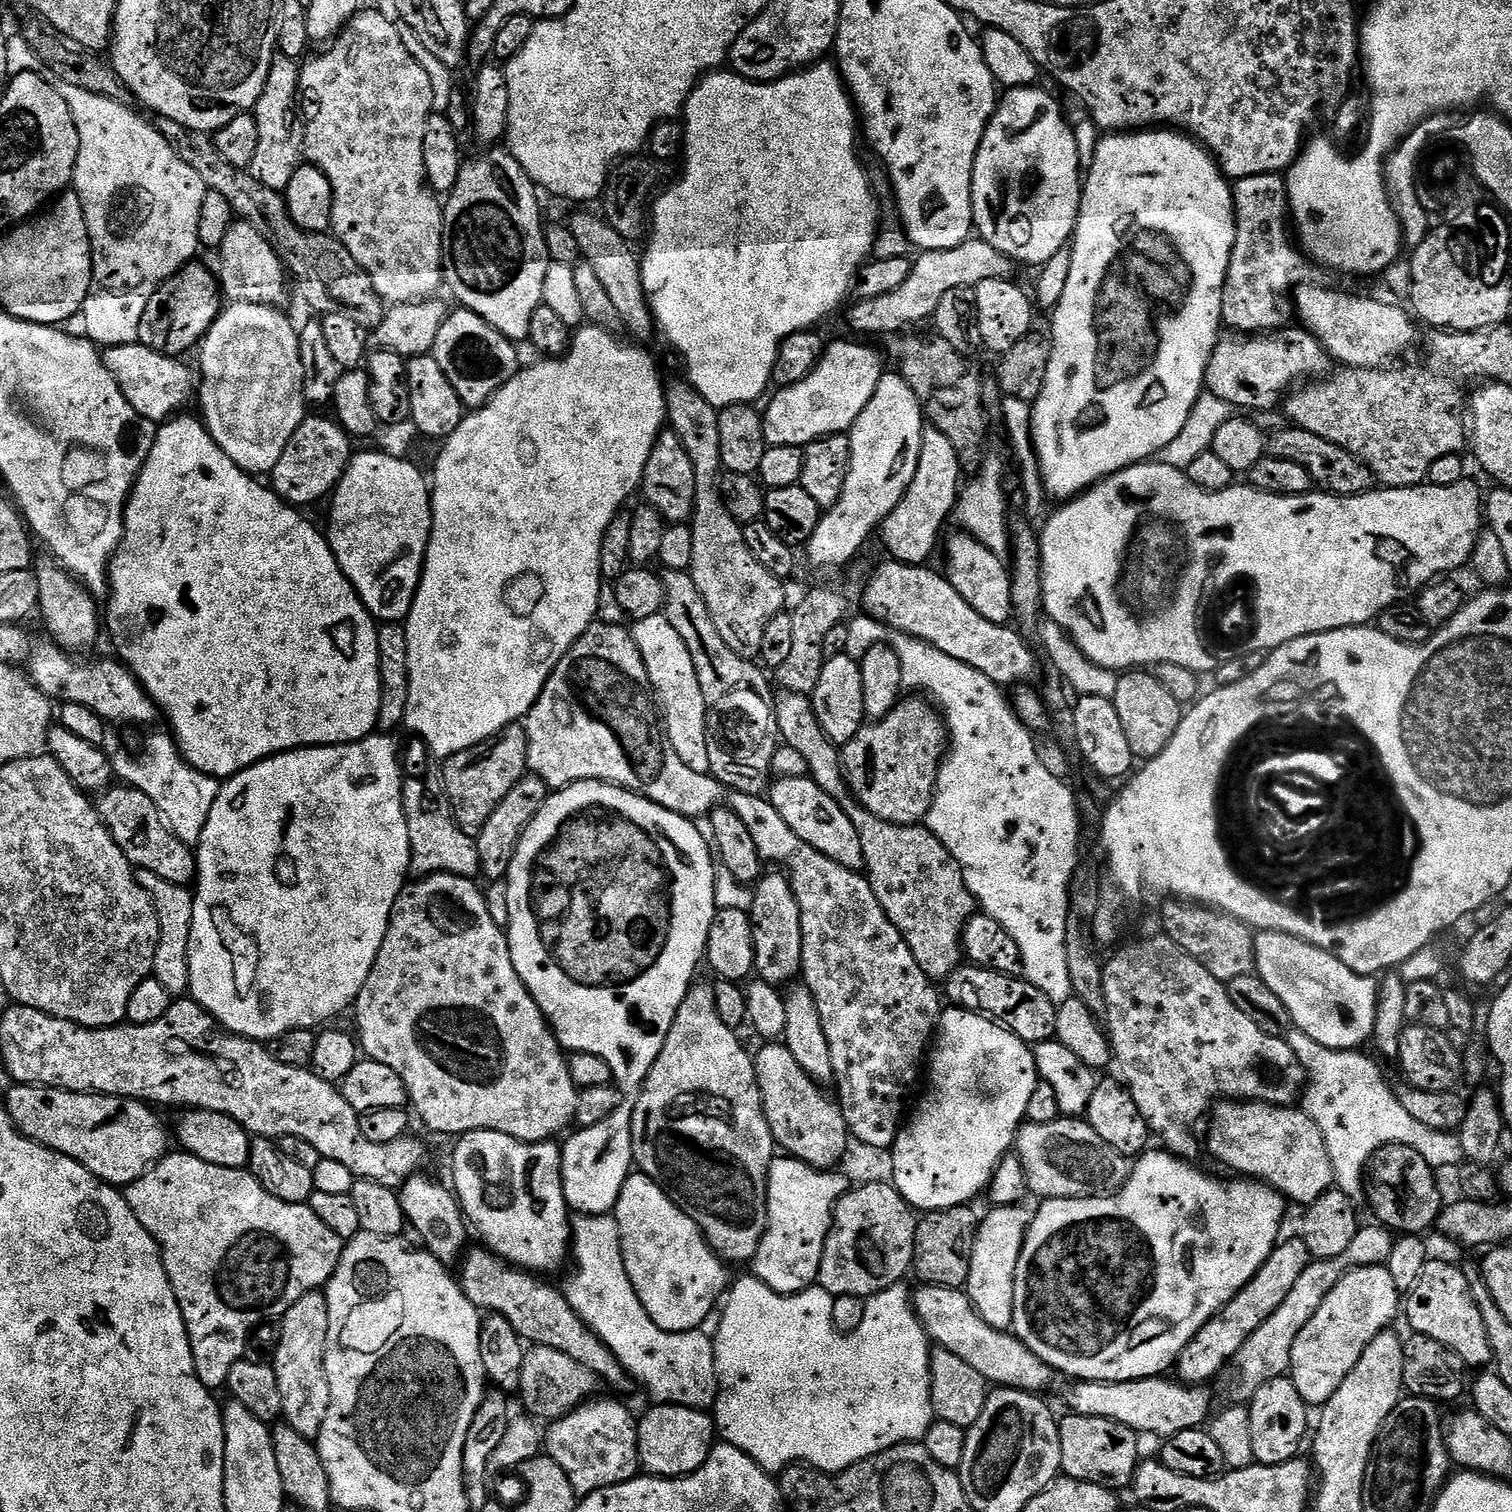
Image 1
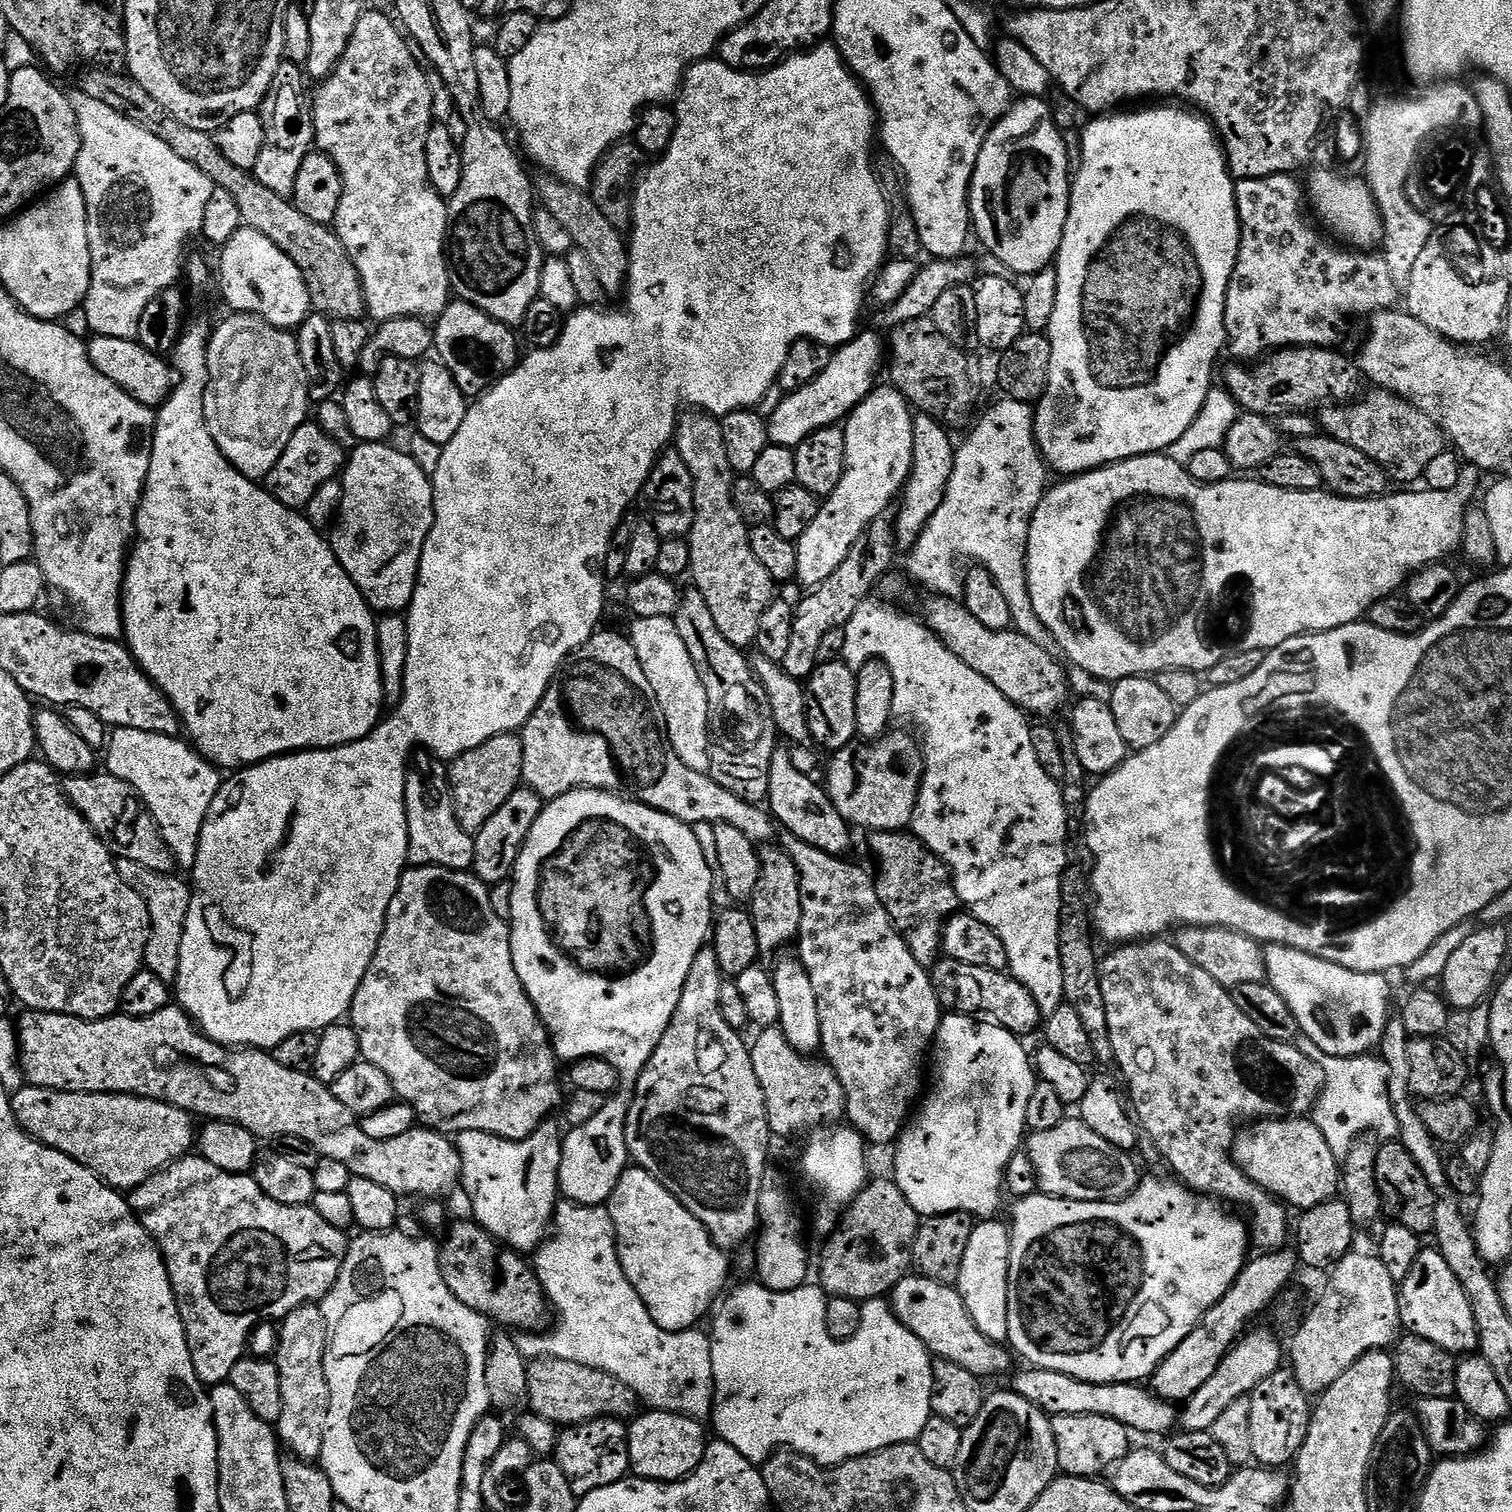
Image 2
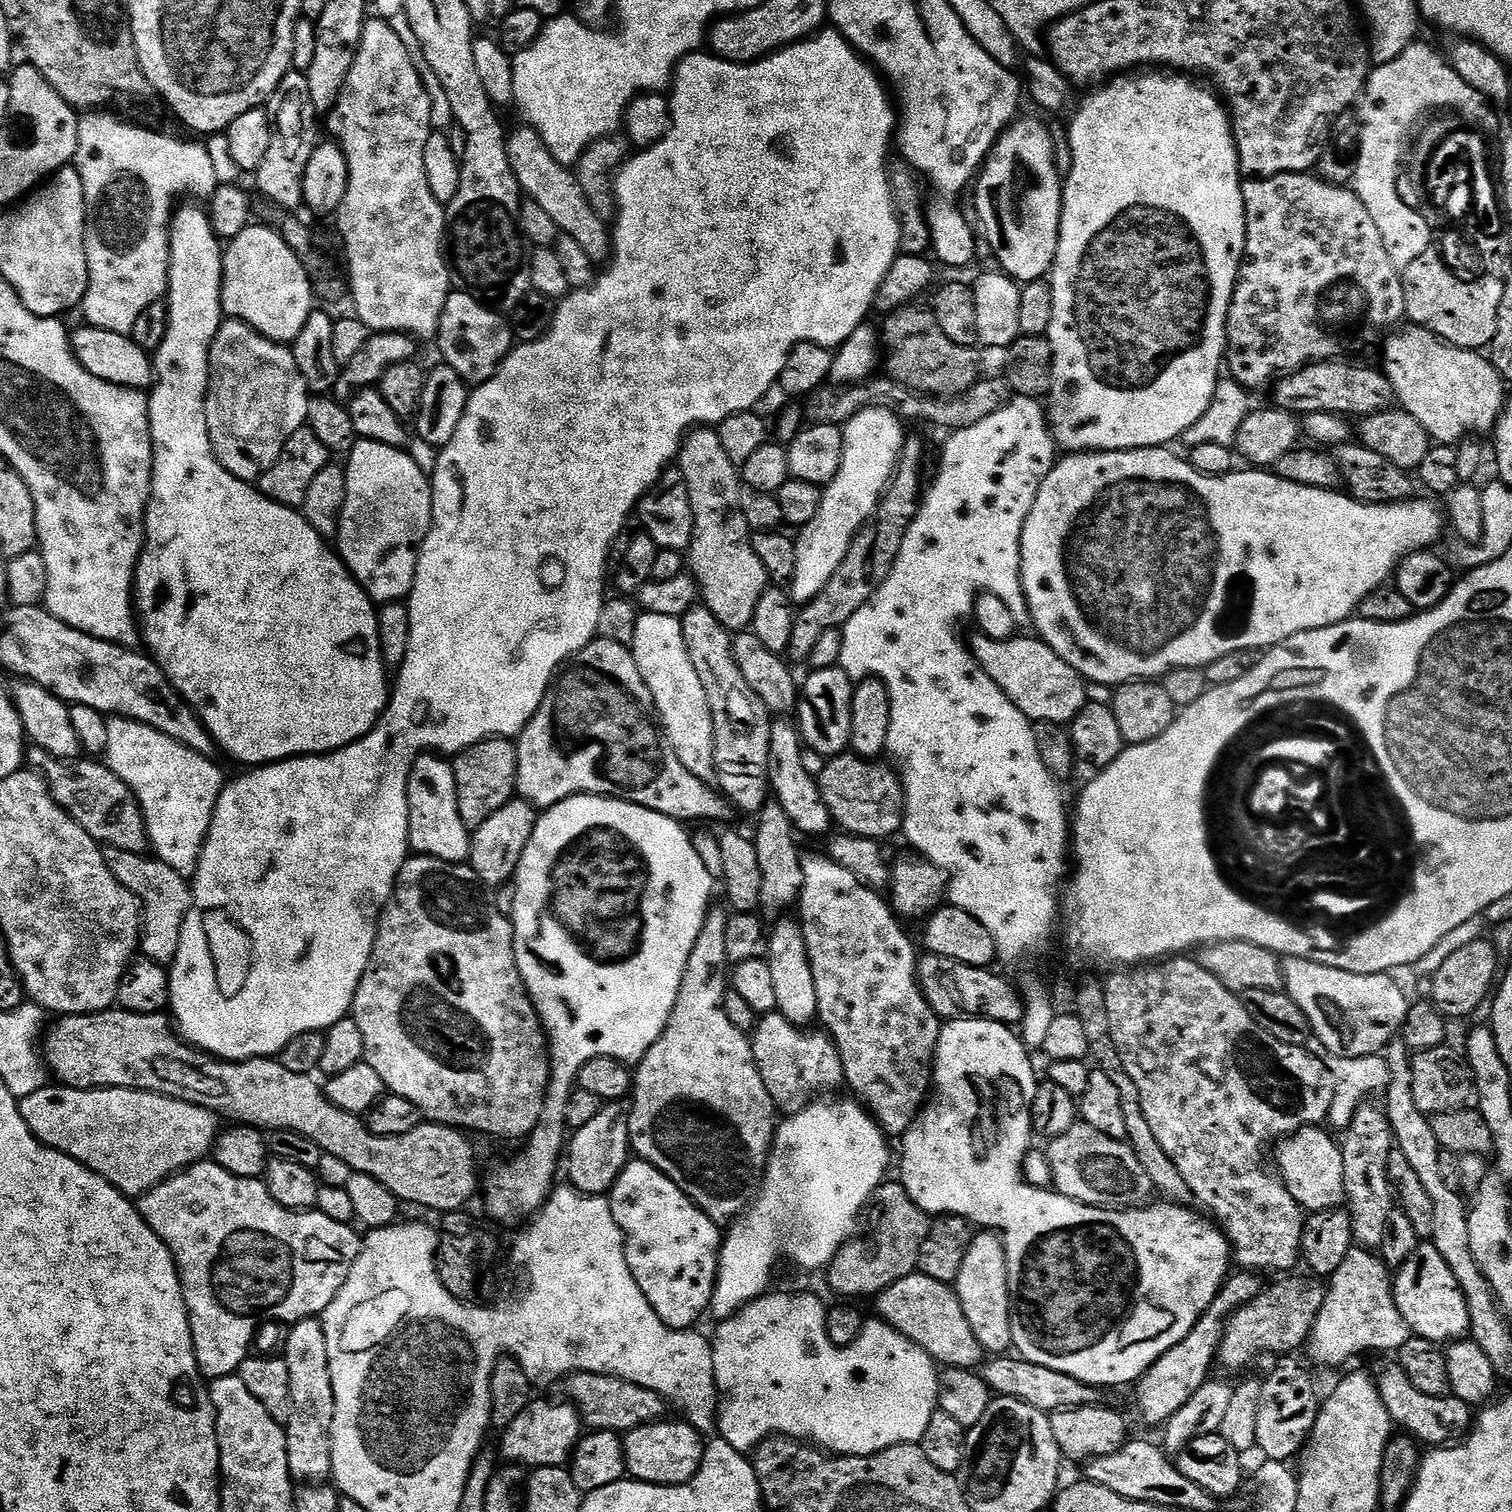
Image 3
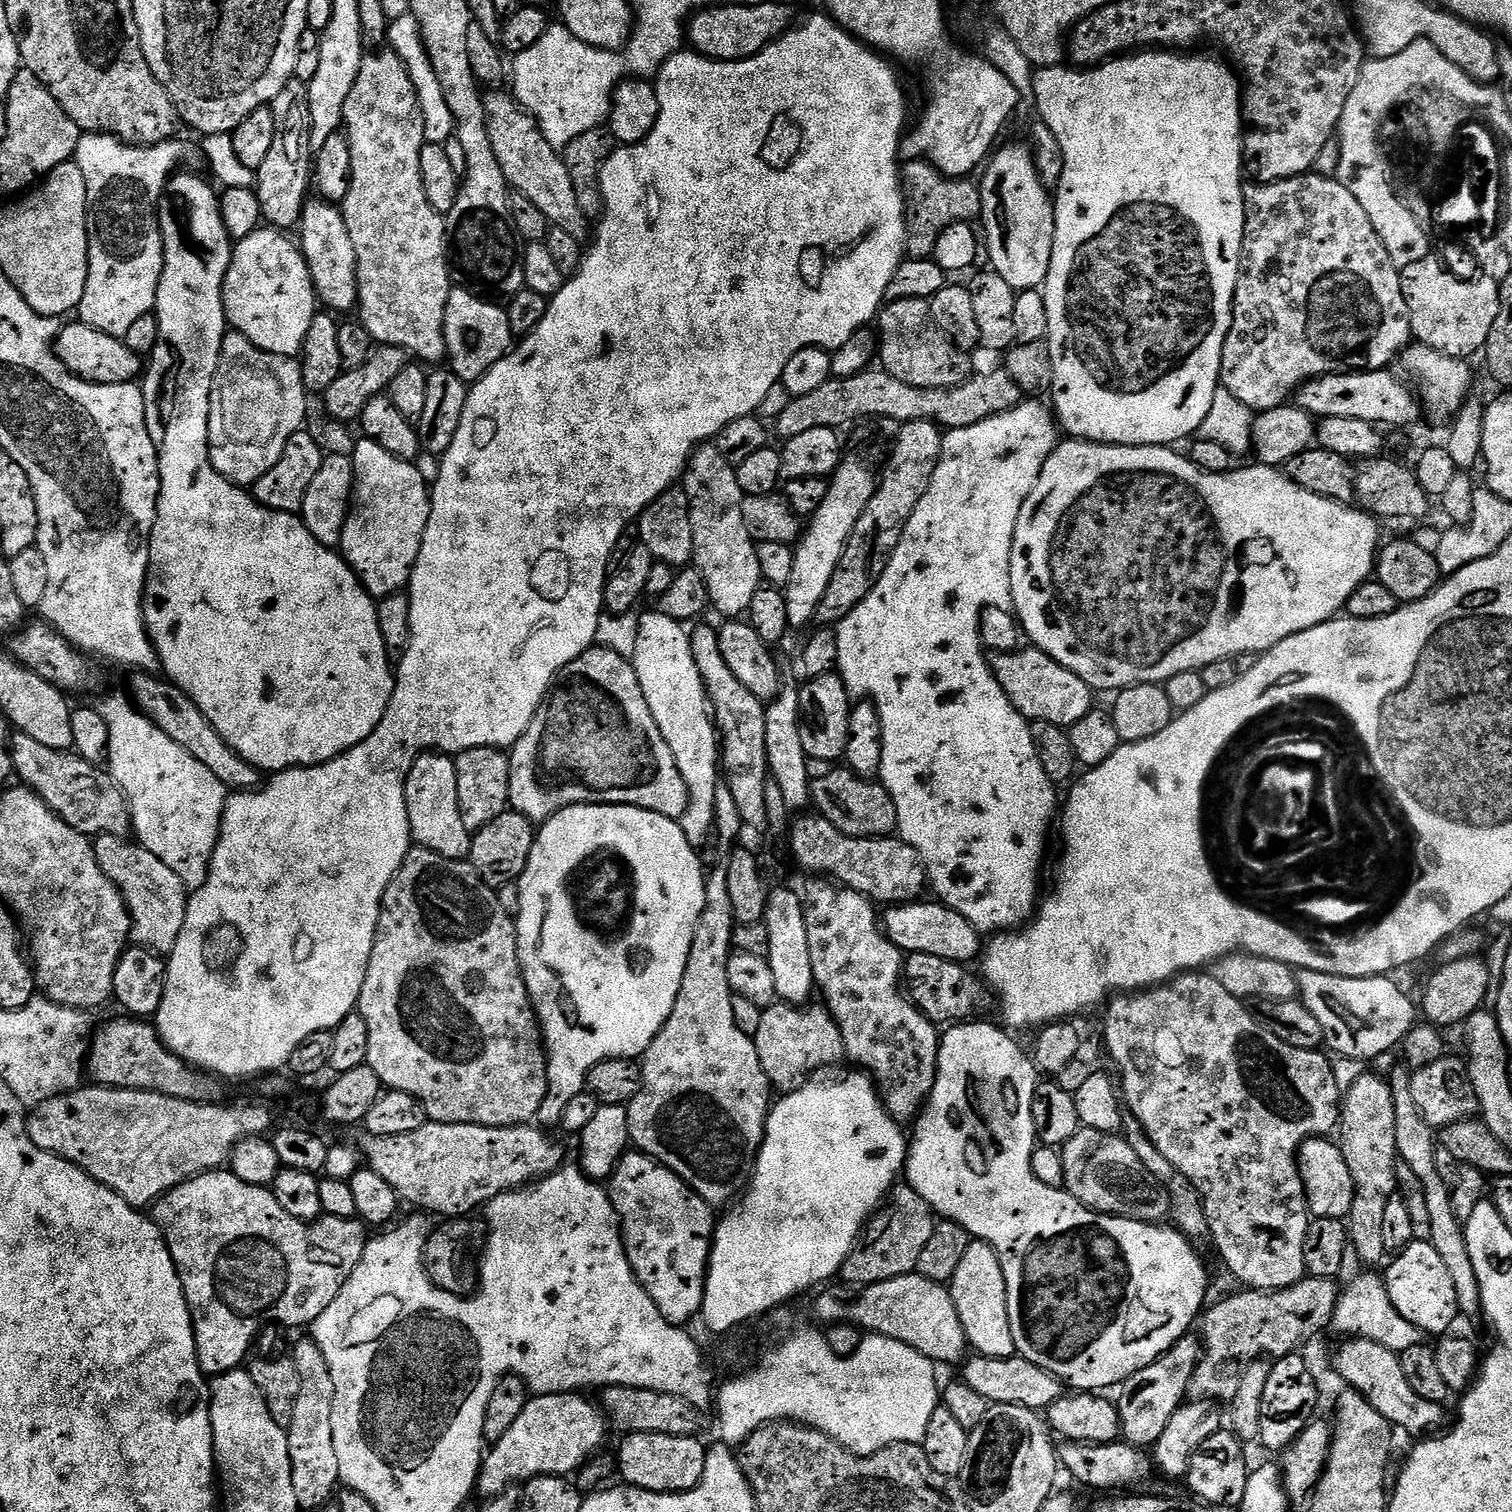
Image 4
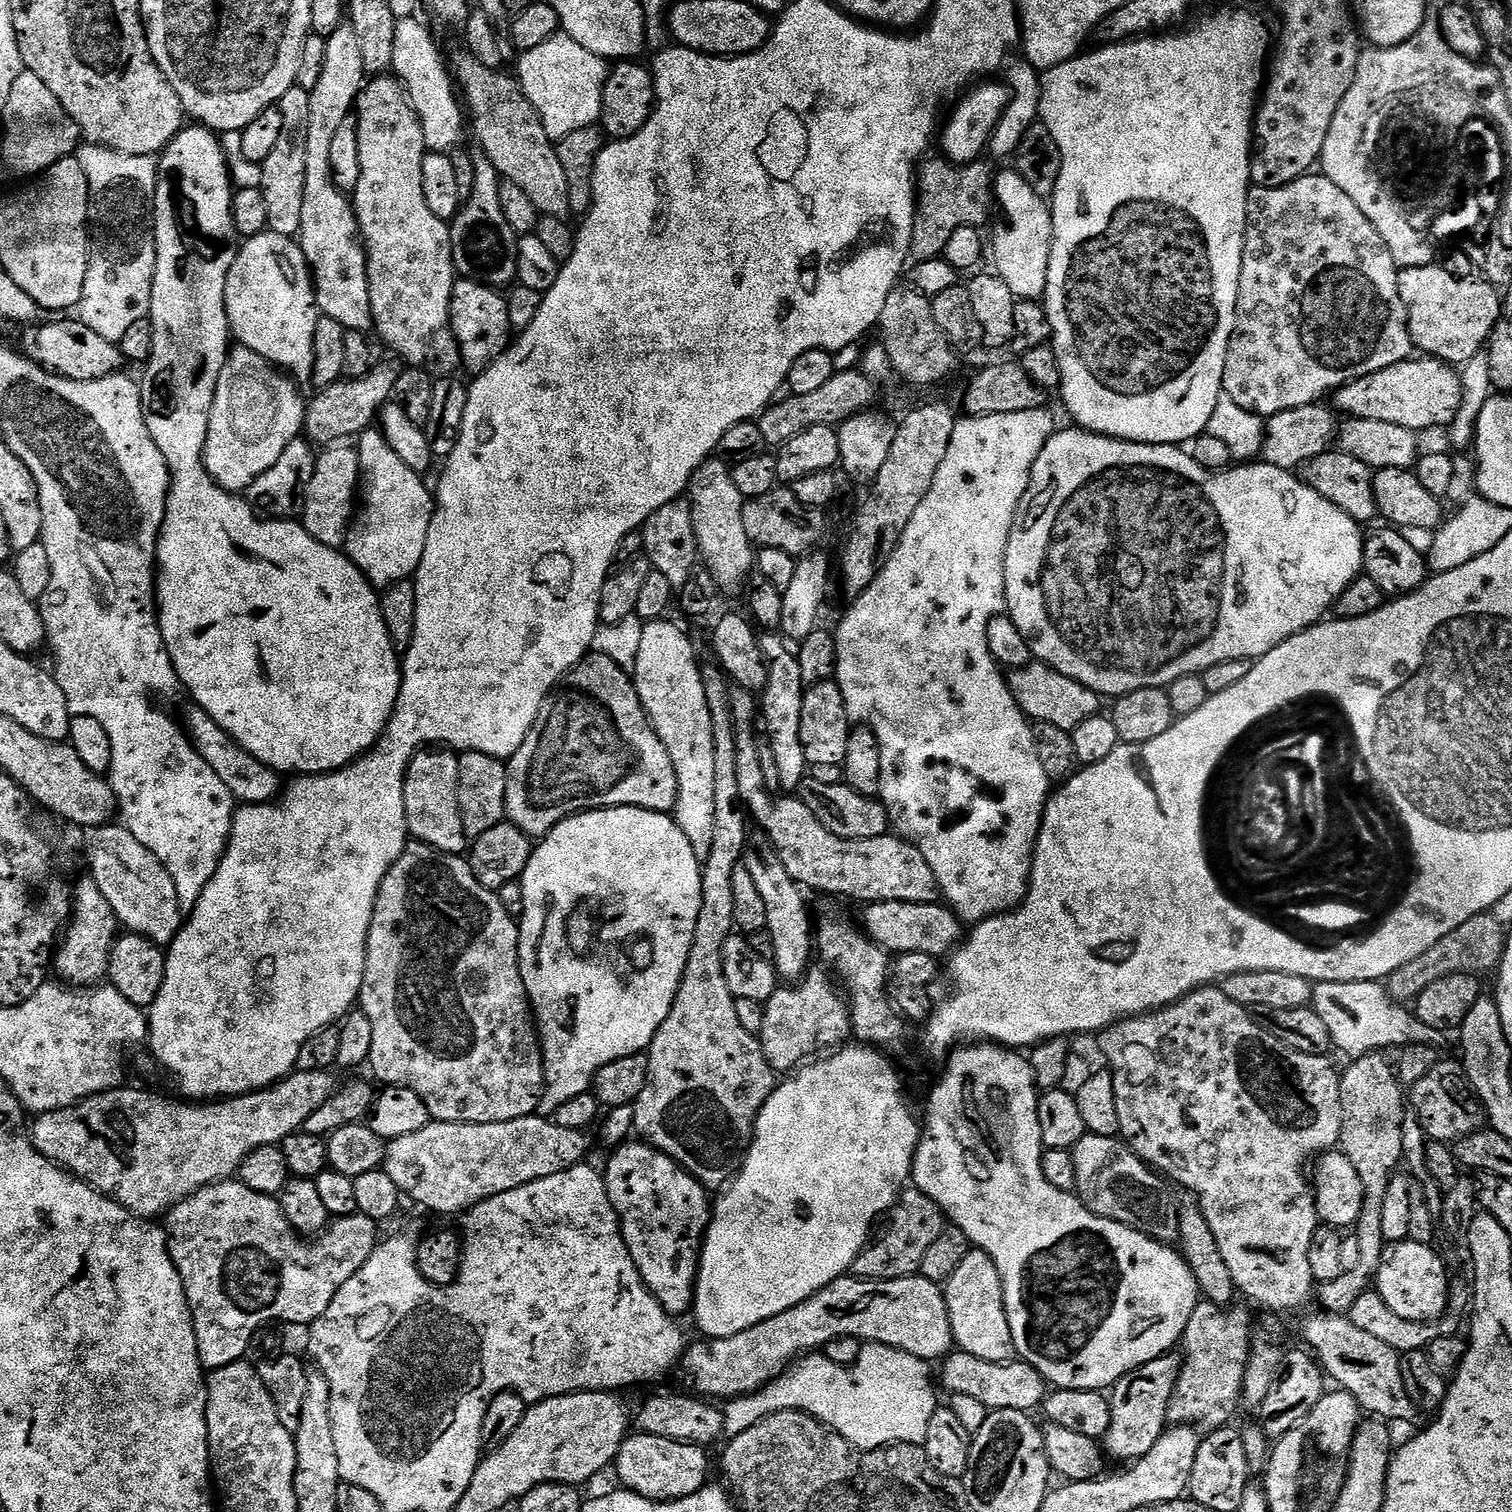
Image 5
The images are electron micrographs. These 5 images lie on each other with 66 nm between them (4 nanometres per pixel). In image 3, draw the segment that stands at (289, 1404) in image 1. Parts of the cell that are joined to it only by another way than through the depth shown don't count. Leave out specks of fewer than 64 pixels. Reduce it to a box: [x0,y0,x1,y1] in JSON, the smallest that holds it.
[282,1319,334,1482]

